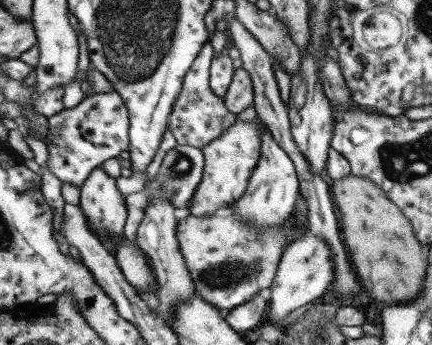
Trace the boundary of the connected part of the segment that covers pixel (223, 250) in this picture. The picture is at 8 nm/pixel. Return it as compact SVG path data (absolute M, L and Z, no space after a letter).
M231 208L222 209L218 211L217 215L210 218L193 216L181 214L178 240L180 240L180 250L186 258L192 278L196 282L197 295L220 311L229 312L239 305L248 303L261 289L273 285L277 266L280 265L281 254L293 238L291 234L294 224L292 221L290 225L282 223L280 227L268 227L266 230L262 230L262 234L256 234L253 225L243 217L235 215Z

